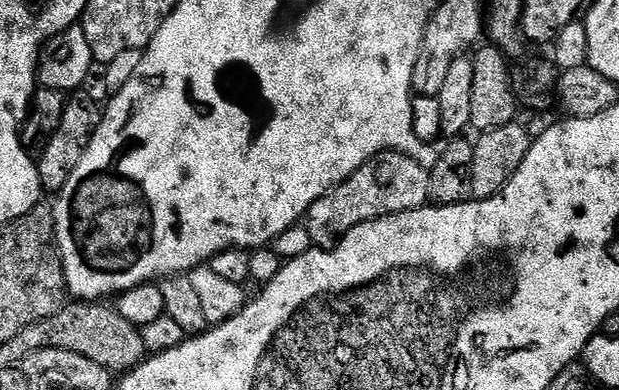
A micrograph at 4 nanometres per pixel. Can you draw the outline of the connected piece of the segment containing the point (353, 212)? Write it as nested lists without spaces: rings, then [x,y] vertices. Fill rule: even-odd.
[[[397,151],[379,153],[367,165],[359,167],[349,179],[341,181],[336,188],[316,199],[304,218],[313,244],[330,247],[341,241],[348,231],[364,223],[423,208],[432,197],[430,169],[422,166],[418,160],[417,156]]]

